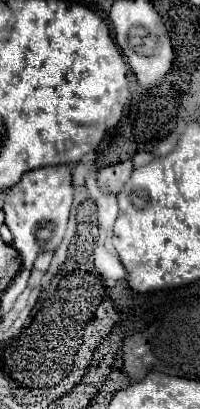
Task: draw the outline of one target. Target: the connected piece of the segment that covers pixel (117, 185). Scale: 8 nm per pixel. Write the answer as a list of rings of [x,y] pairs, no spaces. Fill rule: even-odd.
[[[123,161],[121,165],[117,163],[117,165],[103,167],[103,169],[99,169],[99,183],[105,185],[111,193],[119,193],[123,189],[123,185],[127,183],[131,171],[133,171],[131,161]]]

